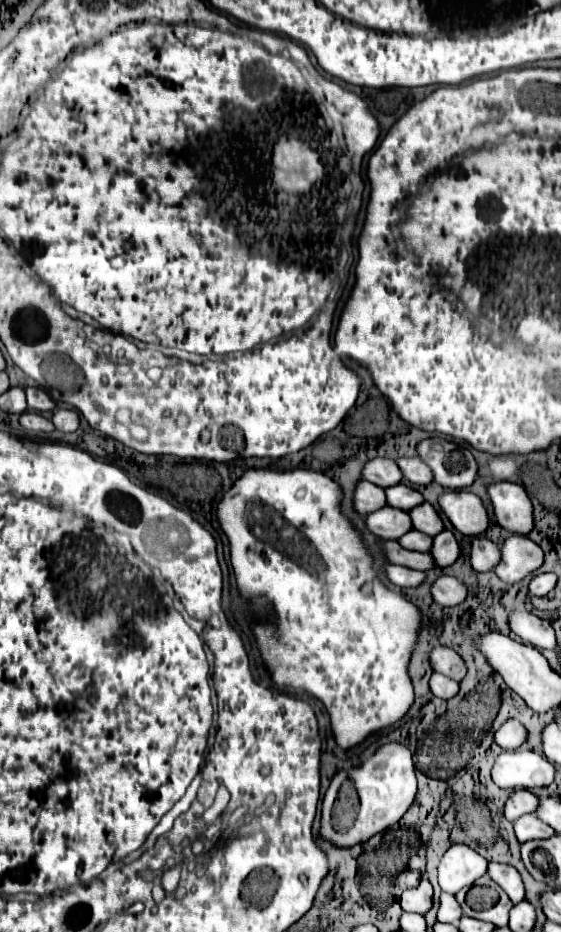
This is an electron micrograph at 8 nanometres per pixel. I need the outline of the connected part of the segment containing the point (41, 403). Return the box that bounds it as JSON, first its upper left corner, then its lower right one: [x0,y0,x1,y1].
[24,385,56,411]

